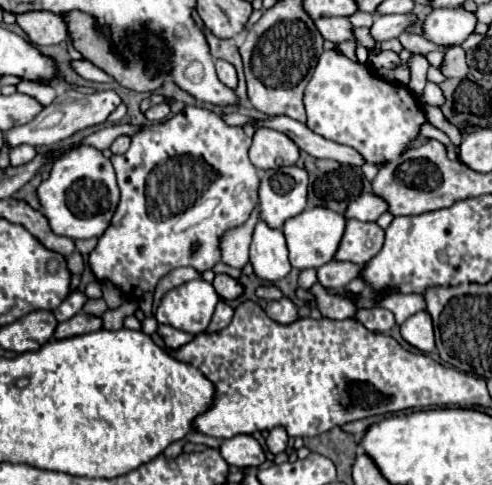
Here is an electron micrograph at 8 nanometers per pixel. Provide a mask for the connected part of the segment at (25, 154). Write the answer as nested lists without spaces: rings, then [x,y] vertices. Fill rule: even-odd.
[[[27,144],[17,146],[17,148],[11,148],[11,152],[9,152],[9,158],[11,158],[11,164],[13,164],[13,166],[27,164],[27,162],[31,162],[35,156],[37,156],[35,148],[33,148],[33,146],[27,146]]]

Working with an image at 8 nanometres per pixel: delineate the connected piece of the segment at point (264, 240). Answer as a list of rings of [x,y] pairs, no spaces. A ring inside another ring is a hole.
[[[259,220],[253,232],[251,266],[255,276],[265,282],[277,282],[291,272],[283,232],[269,228],[263,220]]]

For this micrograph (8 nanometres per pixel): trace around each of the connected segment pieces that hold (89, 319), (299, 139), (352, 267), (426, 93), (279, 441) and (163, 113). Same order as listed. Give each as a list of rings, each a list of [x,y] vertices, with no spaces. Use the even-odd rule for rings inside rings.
[[[77,314],[73,316],[71,320],[67,322],[61,322],[57,328],[55,328],[55,334],[53,338],[71,338],[71,336],[79,336],[79,334],[89,334],[89,332],[95,332],[101,328],[101,318],[95,318],[95,316],[89,316],[89,314]]]
[[[273,116],[267,120],[257,120],[257,128],[263,128],[263,126],[287,134],[303,152],[307,152],[315,158],[331,158],[331,160],[337,160],[337,162],[349,164],[349,166],[365,164],[365,160],[359,156],[357,150],[337,144],[337,142],[331,142],[289,116]]]
[[[331,260],[331,262],[323,264],[321,268],[317,268],[317,278],[319,278],[319,284],[323,284],[325,288],[343,290],[361,272],[363,272],[363,266],[359,266],[359,264]]]
[[[427,82],[425,90],[423,90],[423,104],[429,104],[429,106],[437,106],[441,108],[445,104],[445,96],[443,96],[443,90],[433,82]]]
[[[273,428],[273,430],[269,432],[265,444],[267,444],[267,450],[269,450],[271,454],[283,452],[283,450],[287,448],[287,432],[285,432],[283,428]]]
[[[163,102],[163,104],[151,106],[151,108],[145,112],[145,116],[147,116],[149,122],[161,122],[161,120],[165,120],[165,118],[169,116],[169,104]]]

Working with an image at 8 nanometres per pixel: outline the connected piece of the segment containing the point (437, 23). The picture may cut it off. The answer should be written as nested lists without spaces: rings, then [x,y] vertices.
[[[437,8],[423,20],[423,36],[437,46],[461,46],[475,28],[475,14],[463,8]]]

